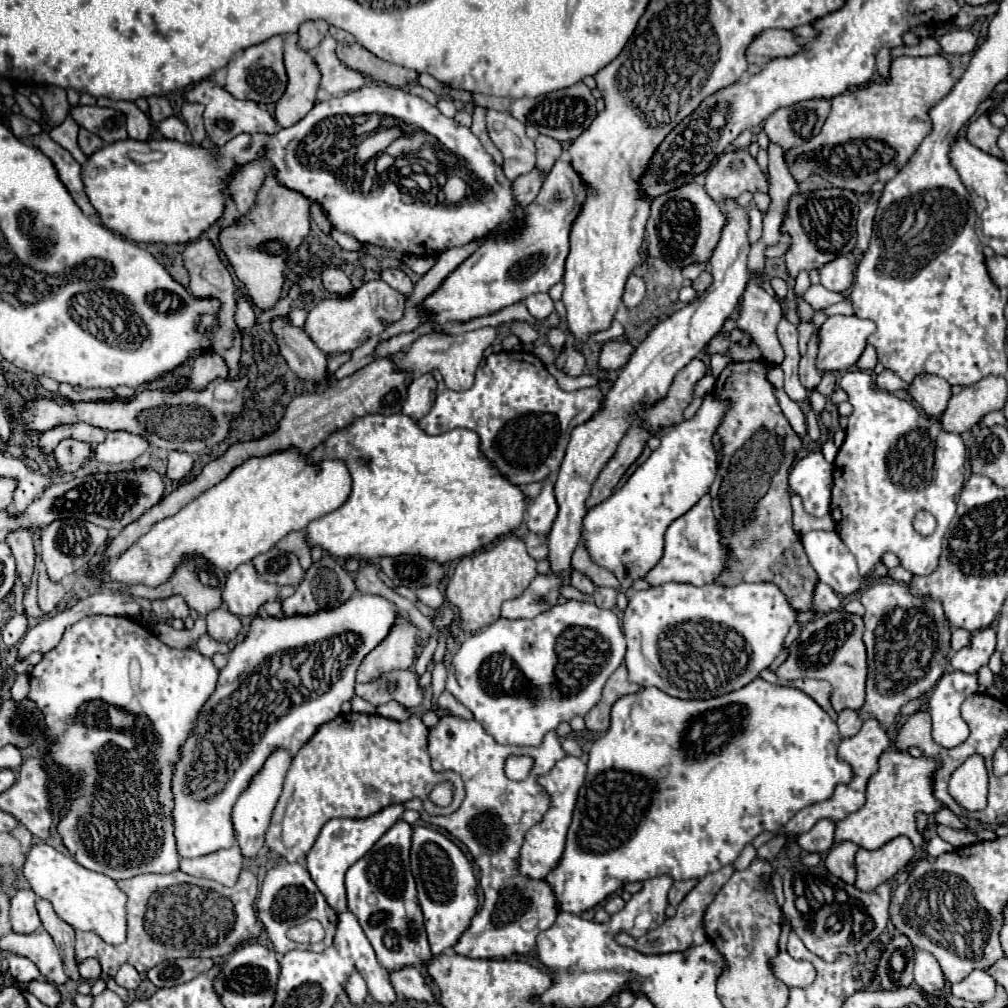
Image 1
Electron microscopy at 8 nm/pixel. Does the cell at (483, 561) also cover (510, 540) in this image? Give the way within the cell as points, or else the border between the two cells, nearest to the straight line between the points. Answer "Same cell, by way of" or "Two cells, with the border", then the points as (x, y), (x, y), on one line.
Same cell, by way of (482, 559), (487, 555)

